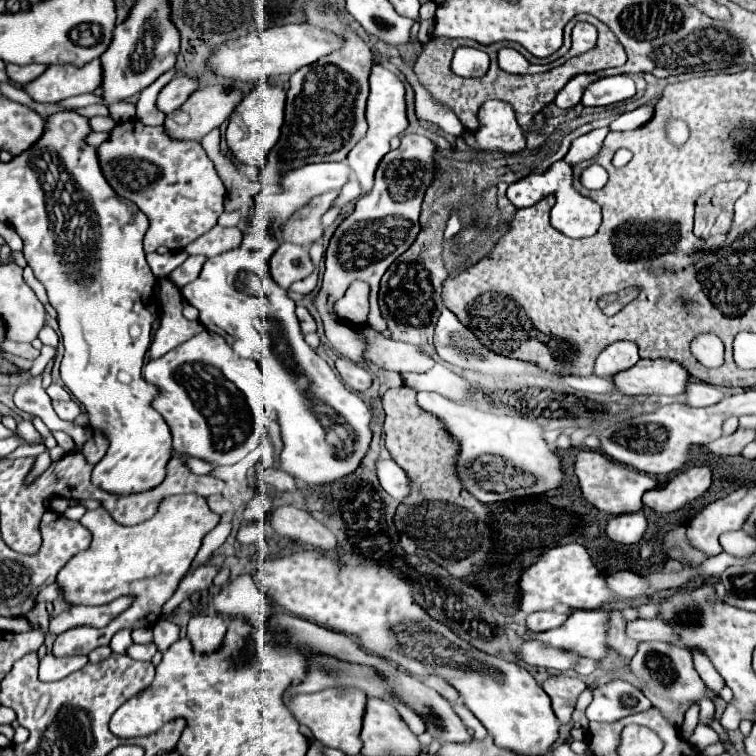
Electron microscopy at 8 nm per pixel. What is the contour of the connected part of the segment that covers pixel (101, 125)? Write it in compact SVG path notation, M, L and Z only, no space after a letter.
M95 116L95 118L91 118L91 126L95 126L93 130L95 132L111 132L115 126L117 126L117 122L113 120L113 118L101 118L101 116Z

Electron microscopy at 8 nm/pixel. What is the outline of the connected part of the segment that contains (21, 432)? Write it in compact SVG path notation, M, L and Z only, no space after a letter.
M21 420L21 422L17 424L15 434L17 434L25 444L31 444L31 446L43 444L43 436L35 430L35 426L33 426L29 420Z

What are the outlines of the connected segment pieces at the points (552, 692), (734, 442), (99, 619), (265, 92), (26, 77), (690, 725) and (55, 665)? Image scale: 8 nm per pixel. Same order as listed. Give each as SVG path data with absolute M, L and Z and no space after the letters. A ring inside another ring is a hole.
M555 676L543 682L543 690L549 694L553 702L553 712L561 724L571 722L573 710L579 694L583 692L583 686L587 684L581 678L567 678L567 676Z
M739 428L731 436L721 436L719 440L705 444L705 448L715 456L733 456L733 454L739 454L743 450L743 446L753 442L753 438L755 438L755 430Z
M121 596L109 604L103 606L72 606L65 612L51 618L48 632L56 635L67 628L77 626L107 626L117 614L121 614L125 608L129 608L131 598Z
M259 82L251 88L251 92L235 106L227 126L227 144L233 154L255 168L263 168L267 152L275 146L279 138L279 128L283 124L283 106L285 106L285 90L275 84Z
M7 64L5 72L9 76L9 80L17 82L17 84L27 84L31 80L35 80L47 66L45 64L27 64L27 66L17 66L17 64Z
M693 704L689 710L687 710L687 714L685 714L685 722L681 724L681 736L687 740L691 734L693 734L693 730L695 730L695 726L697 726L697 714L699 714L699 706L697 704ZM685 730L691 730L691 732L685 732Z
M71 656L71 658L43 658L39 664L39 680L53 682L61 680L67 674L83 668L87 664L85 656Z

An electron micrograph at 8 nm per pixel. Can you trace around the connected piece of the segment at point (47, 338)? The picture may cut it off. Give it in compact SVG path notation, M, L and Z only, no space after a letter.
M43 326L43 328L41 328L39 340L41 340L43 344L47 344L47 346L53 346L53 348L57 348L57 342L59 342L59 338L57 338L57 334L55 334L55 330L53 330L51 326Z

